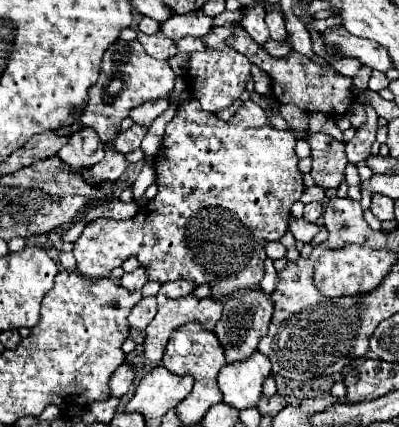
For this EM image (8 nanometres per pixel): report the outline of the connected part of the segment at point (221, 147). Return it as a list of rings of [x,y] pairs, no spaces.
[[[189,99],[185,101],[185,105],[177,111],[177,115],[167,123],[165,127],[165,155],[157,161],[157,183],[159,183],[159,193],[155,195],[155,199],[143,203],[139,207],[139,213],[133,217],[133,219],[127,219],[127,221],[115,221],[115,219],[95,219],[91,223],[87,223],[87,227],[83,229],[81,237],[73,243],[73,255],[77,259],[77,269],[79,273],[83,273],[85,277],[91,277],[91,279],[101,279],[101,277],[111,277],[111,271],[115,267],[121,267],[129,257],[137,257],[139,263],[143,267],[147,267],[147,275],[149,279],[153,281],[179,281],[179,279],[187,279],[187,281],[193,281],[195,285],[209,285],[211,287],[211,297],[213,299],[219,299],[223,295],[229,295],[237,289],[247,289],[247,287],[255,287],[259,285],[259,281],[263,279],[263,261],[267,259],[267,253],[263,251],[263,247],[271,241],[279,241],[287,229],[289,229],[289,209],[295,201],[301,199],[303,195],[303,175],[297,167],[299,163],[299,157],[295,155],[295,143],[297,139],[293,137],[291,131],[279,131],[279,129],[273,129],[269,123],[267,123],[267,115],[265,111],[255,103],[255,101],[245,101],[241,105],[241,109],[233,115],[233,119],[229,123],[217,119],[215,115],[203,111],[199,107],[199,101],[197,99]]]

